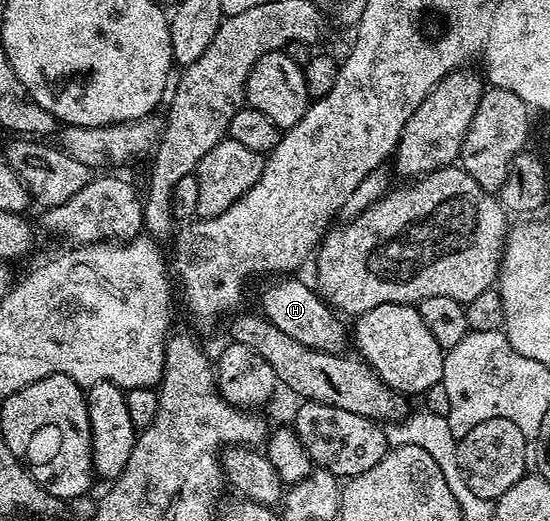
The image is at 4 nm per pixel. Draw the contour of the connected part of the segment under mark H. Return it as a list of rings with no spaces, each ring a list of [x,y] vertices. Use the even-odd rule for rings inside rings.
[[[284,277],[265,287],[260,297],[260,311],[270,323],[293,337],[301,344],[308,345],[320,352],[341,354],[348,343],[348,331],[344,329],[339,316],[325,303],[320,295],[298,277]],[[338,318],[338,319],[337,319]]]

